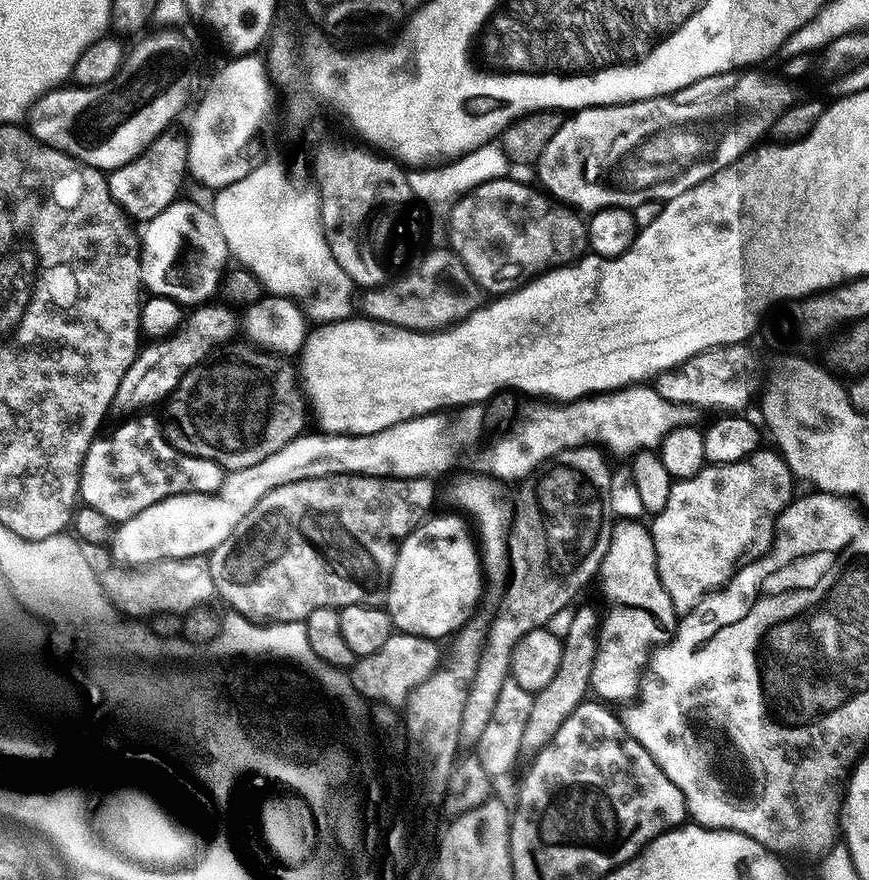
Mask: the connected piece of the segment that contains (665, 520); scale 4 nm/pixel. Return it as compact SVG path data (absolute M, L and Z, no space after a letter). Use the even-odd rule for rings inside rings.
M757 450L750 459L738 462L708 464L698 474L675 481L670 498L666 498L666 506L651 517L650 531L656 551L658 578L662 578L662 586L666 594L670 594L670 602L677 614L692 612L698 602L729 584L742 565L760 560L772 549L776 520L794 499L794 474L779 451L764 451Z

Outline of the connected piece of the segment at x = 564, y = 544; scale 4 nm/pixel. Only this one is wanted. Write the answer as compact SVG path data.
M596 446L571 448L551 456L535 473L537 504L544 516L548 543L547 569L559 582L568 576L569 564L588 564L588 568L584 568L584 580L591 585L606 558L614 523L610 510L610 478L613 469L608 468L607 458Z

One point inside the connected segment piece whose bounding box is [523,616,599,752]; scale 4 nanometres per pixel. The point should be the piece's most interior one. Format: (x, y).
(551, 706)

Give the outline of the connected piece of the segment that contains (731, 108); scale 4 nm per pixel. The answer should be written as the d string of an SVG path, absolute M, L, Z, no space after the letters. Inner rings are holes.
M760 70L723 72L720 76L694 82L670 96L573 111L569 115L572 117L561 123L558 134L546 142L542 154L534 161L539 187L551 199L584 214L597 212L600 208L636 210L639 204L650 203L655 192L664 194L667 185L676 185L680 176L688 176L693 169L705 168L712 160L720 160L720 152L724 152L724 167L730 166L735 162L732 156L739 158L742 150L751 150L765 139L764 120L760 116L768 112L768 99L782 95L790 86L787 79L767 80L756 71Z

